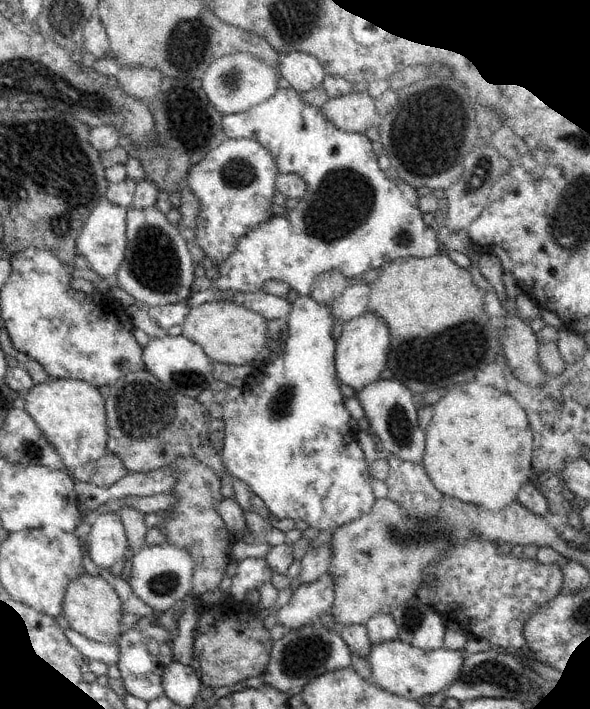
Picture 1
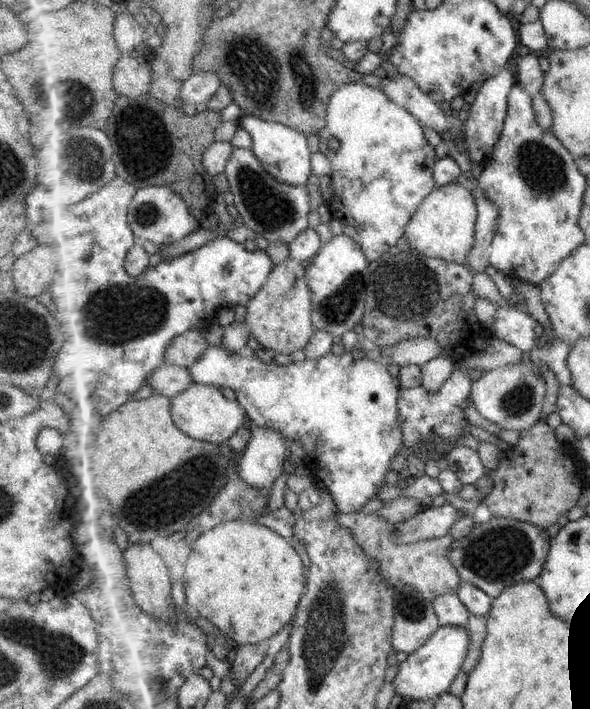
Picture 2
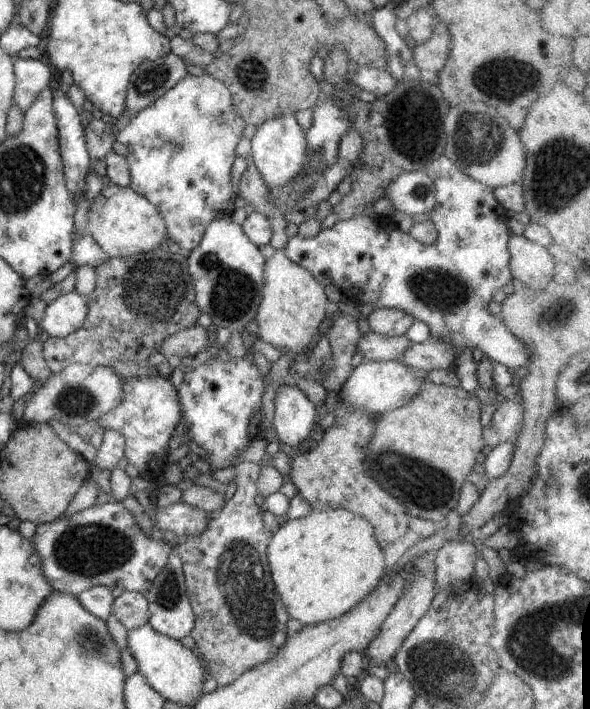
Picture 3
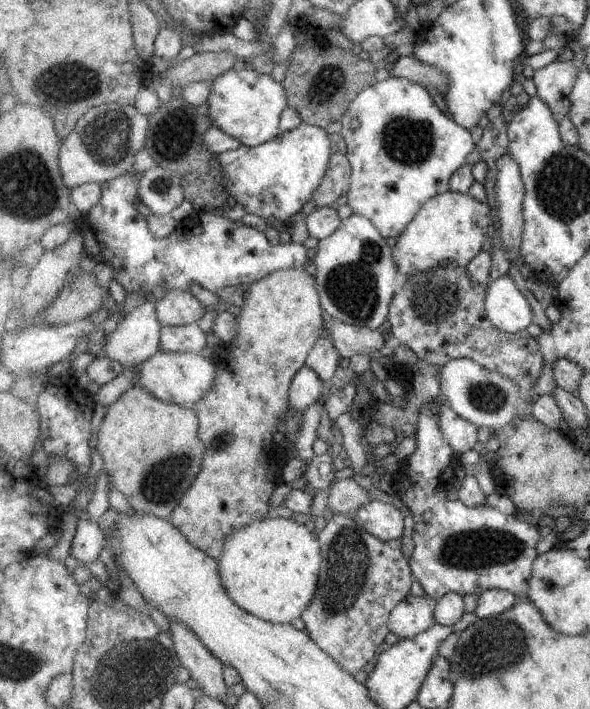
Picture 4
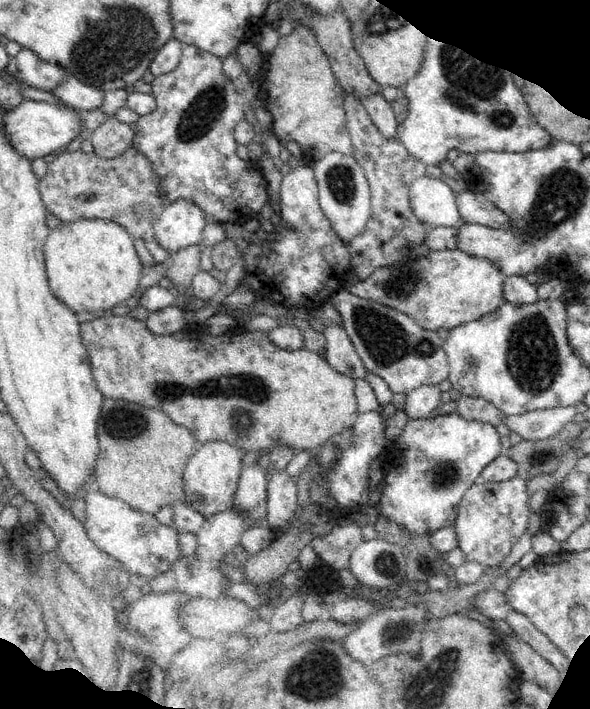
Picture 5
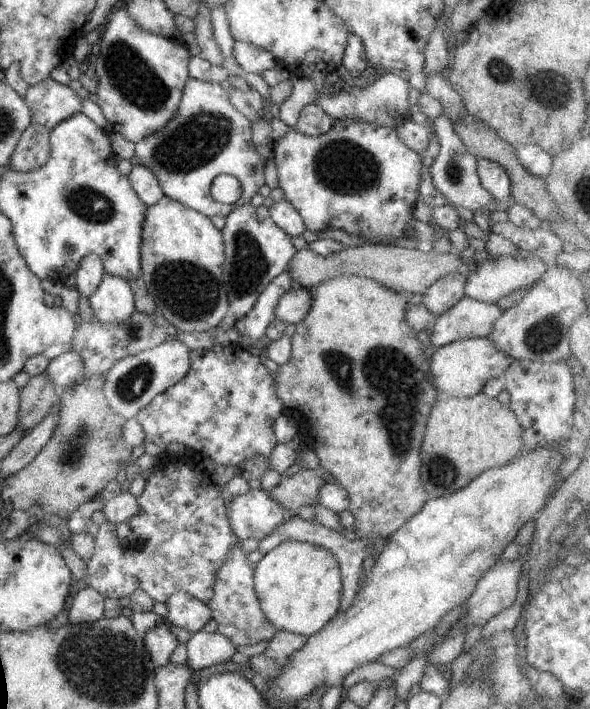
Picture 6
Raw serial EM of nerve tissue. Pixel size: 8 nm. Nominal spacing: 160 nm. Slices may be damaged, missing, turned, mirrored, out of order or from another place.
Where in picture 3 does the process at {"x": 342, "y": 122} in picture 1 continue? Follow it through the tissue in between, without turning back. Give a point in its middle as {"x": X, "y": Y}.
{"x": 531, "y": 264}

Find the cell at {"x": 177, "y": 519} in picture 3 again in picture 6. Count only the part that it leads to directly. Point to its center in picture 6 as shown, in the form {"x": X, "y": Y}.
{"x": 254, "y": 515}

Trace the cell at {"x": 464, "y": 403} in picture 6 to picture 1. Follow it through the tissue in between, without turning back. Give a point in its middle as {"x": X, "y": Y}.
{"x": 440, "y": 337}

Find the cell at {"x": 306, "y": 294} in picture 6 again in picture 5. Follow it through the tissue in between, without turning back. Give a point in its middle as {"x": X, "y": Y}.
{"x": 341, "y": 354}

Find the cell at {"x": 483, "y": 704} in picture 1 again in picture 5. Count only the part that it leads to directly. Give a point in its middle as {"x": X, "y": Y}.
{"x": 72, "y": 92}

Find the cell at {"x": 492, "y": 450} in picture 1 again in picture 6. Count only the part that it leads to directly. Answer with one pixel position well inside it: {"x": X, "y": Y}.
{"x": 297, "y": 584}

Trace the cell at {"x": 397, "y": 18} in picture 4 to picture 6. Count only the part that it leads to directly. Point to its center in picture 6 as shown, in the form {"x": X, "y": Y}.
{"x": 288, "y": 24}

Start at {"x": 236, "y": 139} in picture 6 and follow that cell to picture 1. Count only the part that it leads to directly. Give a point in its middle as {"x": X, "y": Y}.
{"x": 73, "y": 335}

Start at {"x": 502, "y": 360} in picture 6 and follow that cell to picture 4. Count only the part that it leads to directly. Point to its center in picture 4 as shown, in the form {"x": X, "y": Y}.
{"x": 182, "y": 378}

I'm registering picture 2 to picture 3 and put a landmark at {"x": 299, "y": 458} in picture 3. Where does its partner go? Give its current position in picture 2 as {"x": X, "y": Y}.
{"x": 271, "y": 473}

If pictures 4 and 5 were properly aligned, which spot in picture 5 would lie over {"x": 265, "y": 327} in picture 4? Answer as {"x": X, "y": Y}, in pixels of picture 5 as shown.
{"x": 306, "y": 393}

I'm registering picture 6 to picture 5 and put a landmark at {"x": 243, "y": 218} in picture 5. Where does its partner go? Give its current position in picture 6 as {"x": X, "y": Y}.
{"x": 197, "y": 463}

